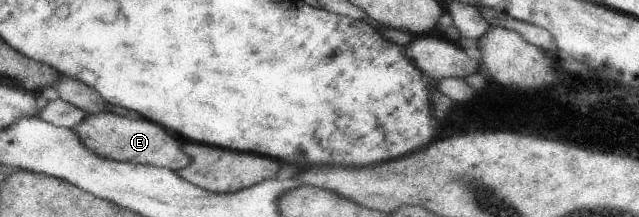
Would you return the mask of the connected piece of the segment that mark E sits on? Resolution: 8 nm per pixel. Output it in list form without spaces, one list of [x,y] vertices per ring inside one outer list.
[[[103,112],[87,114],[71,128],[80,142],[96,156],[116,162],[145,164],[156,168],[165,168],[176,172],[189,163],[189,157],[181,149],[181,140],[163,126],[151,120],[129,119],[124,116]]]

